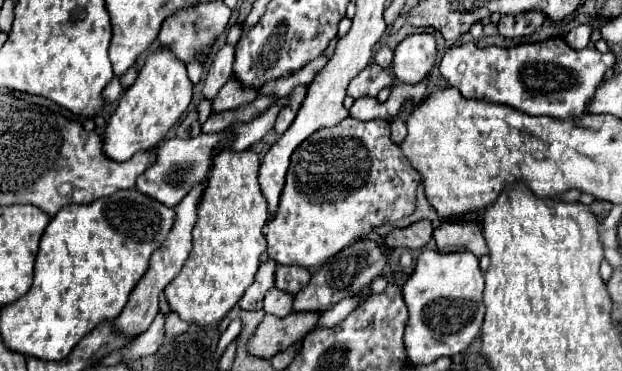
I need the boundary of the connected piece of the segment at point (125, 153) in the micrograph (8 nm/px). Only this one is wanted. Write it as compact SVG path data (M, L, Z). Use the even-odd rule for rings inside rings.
M158 49L156 53L148 55L134 85L124 91L106 125L102 139L104 155L112 161L128 161L136 151L154 149L168 135L170 127L180 121L182 113L190 105L190 99L192 83L186 75L186 65L178 61L168 49Z

